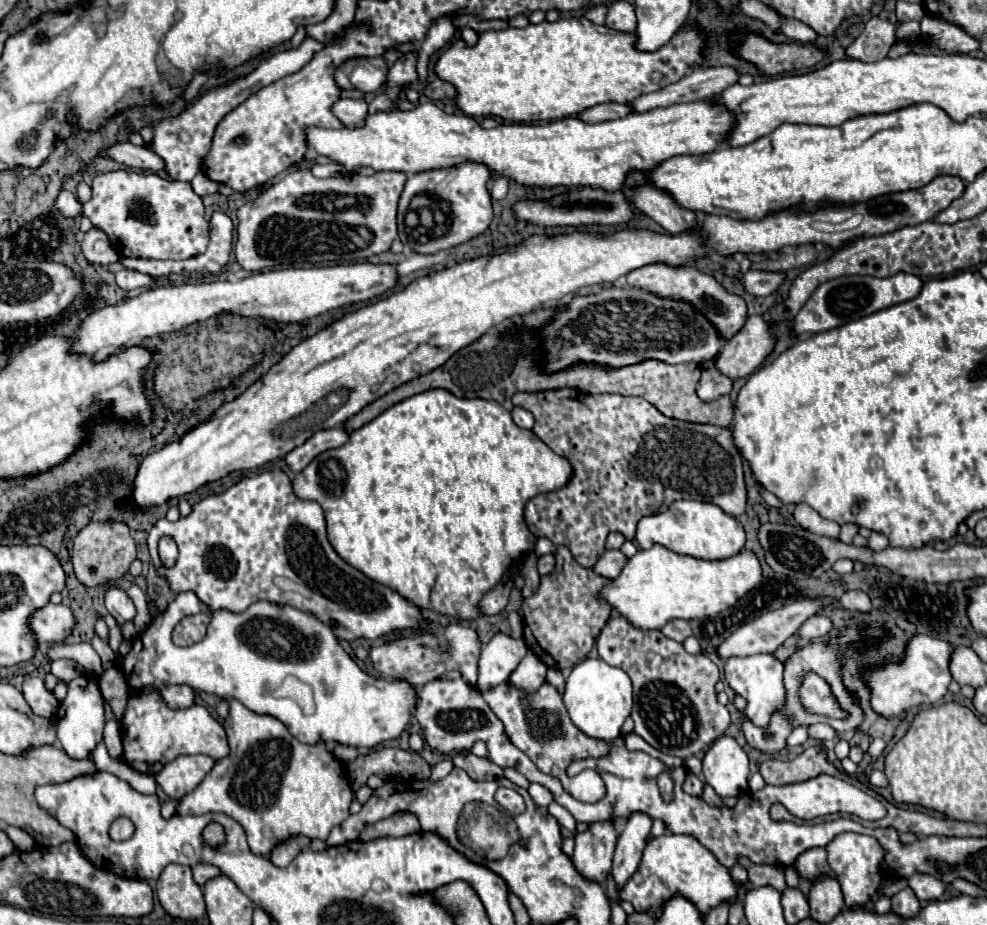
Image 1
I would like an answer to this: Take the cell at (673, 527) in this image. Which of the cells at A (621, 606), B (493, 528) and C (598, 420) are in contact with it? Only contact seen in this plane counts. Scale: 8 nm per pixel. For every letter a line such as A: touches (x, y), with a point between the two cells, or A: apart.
A: touches (689, 555)
B: apart
C: touches (680, 500)

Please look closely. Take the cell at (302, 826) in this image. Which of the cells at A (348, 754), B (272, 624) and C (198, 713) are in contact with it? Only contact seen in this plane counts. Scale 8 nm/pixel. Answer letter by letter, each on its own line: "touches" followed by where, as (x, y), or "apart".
A: touches (335, 755)
B: touches (318, 742)
C: touches (227, 742)

